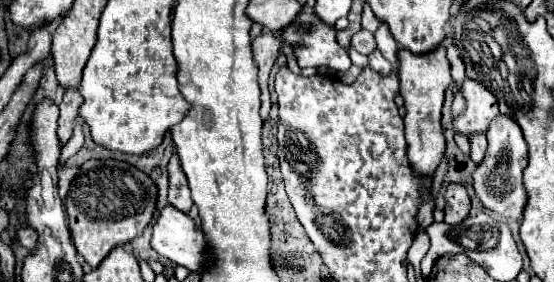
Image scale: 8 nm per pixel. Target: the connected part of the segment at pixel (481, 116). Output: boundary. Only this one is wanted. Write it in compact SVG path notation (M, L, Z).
M467 76L461 92L467 108L453 120L453 128L463 132L465 136L469 136L469 132L487 132L489 122L493 120L493 116L499 114L495 94L479 80L471 80Z

